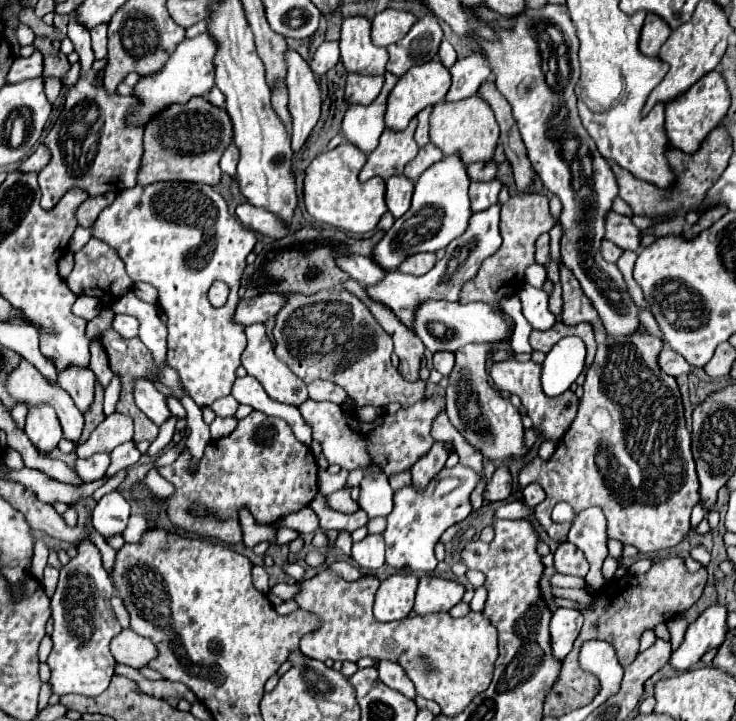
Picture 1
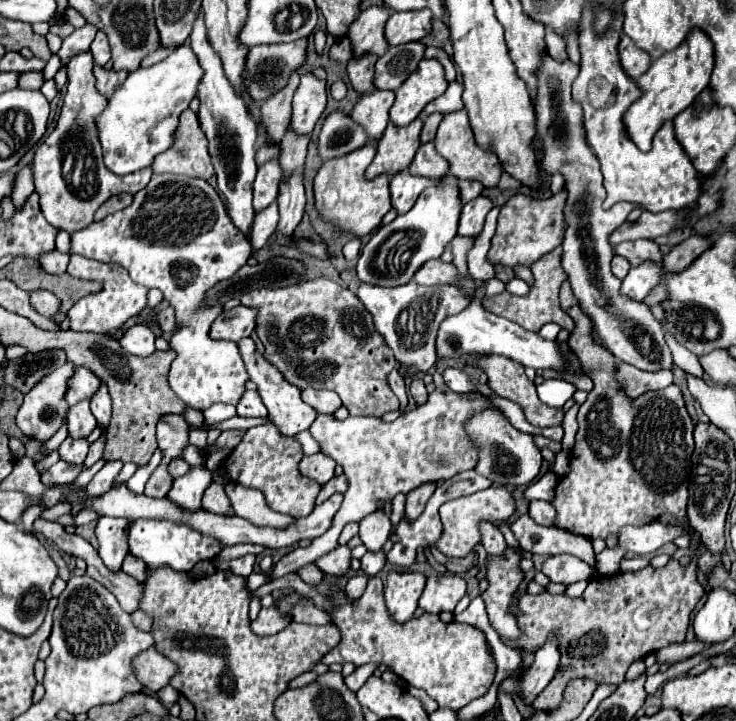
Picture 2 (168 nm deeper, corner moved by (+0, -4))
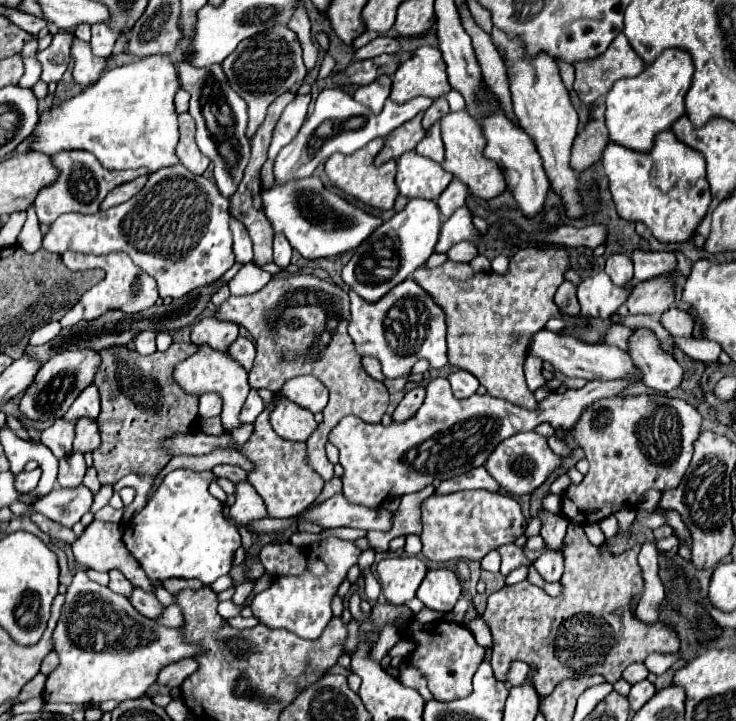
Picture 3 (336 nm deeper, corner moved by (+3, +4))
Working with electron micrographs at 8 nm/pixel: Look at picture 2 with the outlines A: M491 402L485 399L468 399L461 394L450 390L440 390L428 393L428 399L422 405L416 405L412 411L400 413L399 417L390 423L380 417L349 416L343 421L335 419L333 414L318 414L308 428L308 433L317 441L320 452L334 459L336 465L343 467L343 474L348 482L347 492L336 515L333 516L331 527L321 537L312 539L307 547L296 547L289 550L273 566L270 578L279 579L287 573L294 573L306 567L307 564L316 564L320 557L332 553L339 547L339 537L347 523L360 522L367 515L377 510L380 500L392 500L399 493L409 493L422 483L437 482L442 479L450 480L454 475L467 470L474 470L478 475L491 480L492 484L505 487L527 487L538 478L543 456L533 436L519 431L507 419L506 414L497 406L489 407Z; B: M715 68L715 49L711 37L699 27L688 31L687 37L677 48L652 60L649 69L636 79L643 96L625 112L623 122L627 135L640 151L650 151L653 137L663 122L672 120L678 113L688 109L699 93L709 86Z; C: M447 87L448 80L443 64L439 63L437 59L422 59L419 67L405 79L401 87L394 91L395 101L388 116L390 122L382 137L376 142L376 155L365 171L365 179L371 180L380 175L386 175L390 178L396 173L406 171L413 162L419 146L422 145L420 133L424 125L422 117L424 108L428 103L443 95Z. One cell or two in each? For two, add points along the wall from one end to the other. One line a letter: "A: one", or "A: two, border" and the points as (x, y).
A: two, border (488, 407), (486, 406), (470, 415), (462, 425), (465, 435), (476, 453), (474, 469)
B: one
C: two, border (421, 117), (417, 116), (404, 126), (396, 126), (389, 122)

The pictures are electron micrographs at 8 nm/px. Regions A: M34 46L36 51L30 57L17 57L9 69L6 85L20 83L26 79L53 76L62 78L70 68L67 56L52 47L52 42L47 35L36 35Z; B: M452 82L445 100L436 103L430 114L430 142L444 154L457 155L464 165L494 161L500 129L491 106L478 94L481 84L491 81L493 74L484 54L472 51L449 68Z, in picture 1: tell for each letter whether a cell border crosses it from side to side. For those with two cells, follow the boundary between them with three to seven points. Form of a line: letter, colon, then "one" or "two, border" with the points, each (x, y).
A: two, border (36, 50), (42, 56), (42, 74)
B: two, border (477, 94), (456, 101), (444, 100)

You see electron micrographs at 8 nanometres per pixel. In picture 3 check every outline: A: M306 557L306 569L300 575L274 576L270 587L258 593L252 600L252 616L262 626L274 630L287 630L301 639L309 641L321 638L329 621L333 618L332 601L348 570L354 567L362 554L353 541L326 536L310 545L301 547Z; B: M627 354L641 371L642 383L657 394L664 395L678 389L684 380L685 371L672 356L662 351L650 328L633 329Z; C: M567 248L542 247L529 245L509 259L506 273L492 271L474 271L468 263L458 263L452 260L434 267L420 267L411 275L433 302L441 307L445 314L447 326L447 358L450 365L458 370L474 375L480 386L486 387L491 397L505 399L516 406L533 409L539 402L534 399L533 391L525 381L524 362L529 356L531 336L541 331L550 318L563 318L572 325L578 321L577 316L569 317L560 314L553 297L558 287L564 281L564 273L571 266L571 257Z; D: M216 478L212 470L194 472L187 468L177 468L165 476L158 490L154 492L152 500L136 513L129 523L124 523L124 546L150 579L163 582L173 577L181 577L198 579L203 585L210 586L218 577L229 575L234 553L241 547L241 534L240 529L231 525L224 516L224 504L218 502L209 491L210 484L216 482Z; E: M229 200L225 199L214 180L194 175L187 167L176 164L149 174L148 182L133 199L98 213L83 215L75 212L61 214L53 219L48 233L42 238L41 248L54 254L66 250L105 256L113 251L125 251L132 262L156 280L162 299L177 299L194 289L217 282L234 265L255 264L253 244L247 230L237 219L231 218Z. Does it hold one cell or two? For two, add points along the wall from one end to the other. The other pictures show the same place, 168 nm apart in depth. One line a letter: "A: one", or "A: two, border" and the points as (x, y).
A: one
B: one
C: one
D: one
E: two, border (230, 217), (228, 223), (232, 237), (230, 249), (233, 252), (235, 261)

